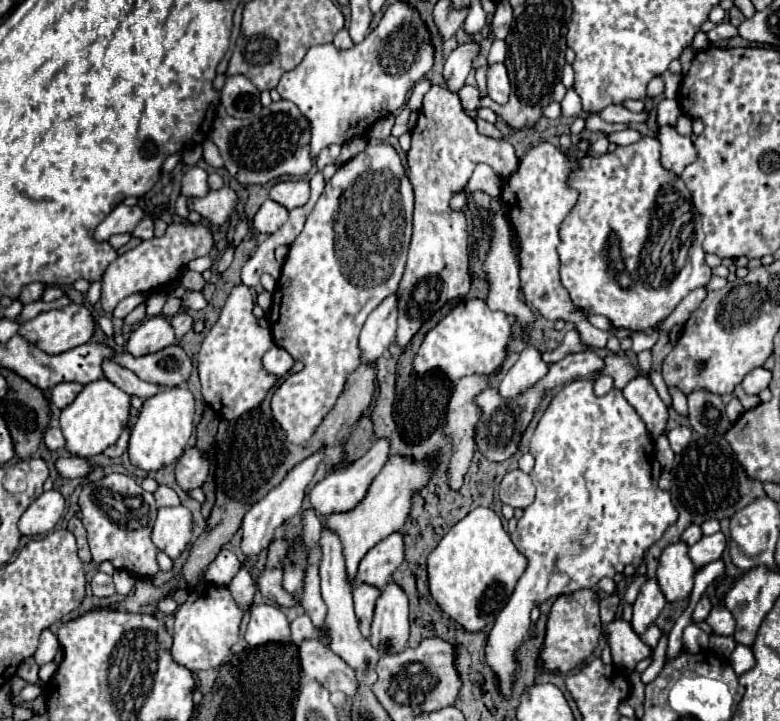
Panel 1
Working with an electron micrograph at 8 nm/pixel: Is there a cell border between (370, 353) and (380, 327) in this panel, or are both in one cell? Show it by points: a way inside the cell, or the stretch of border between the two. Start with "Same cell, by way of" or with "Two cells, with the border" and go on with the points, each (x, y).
Same cell, by way of (379, 338)

